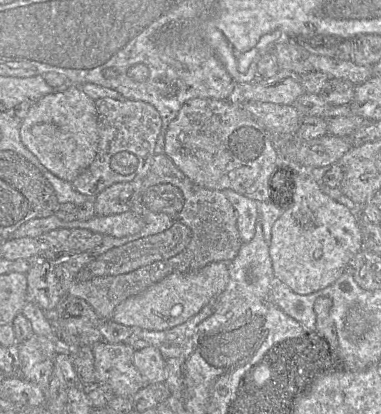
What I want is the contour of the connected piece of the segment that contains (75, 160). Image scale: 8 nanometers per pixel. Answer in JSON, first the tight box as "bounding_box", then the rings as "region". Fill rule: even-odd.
{"bounding_box":[20,84,98,182],"region":[[[71,84],[64,91],[45,95],[31,104],[21,120],[20,140],[48,171],[72,182],[92,163],[98,151],[95,101],[77,84]]]}

